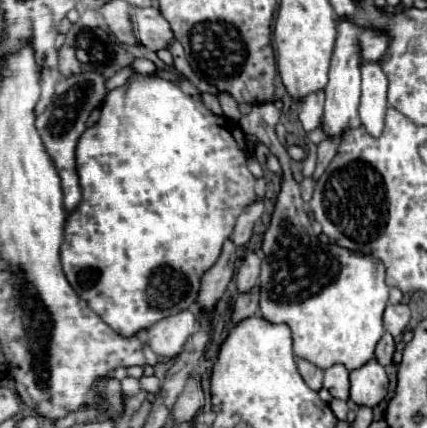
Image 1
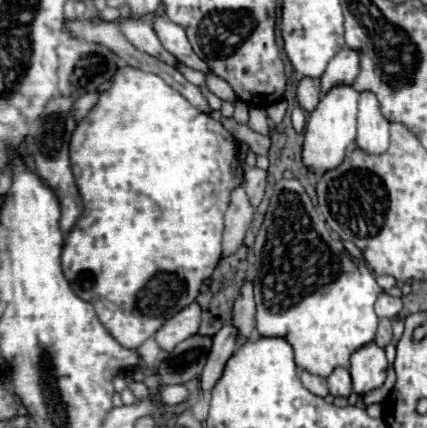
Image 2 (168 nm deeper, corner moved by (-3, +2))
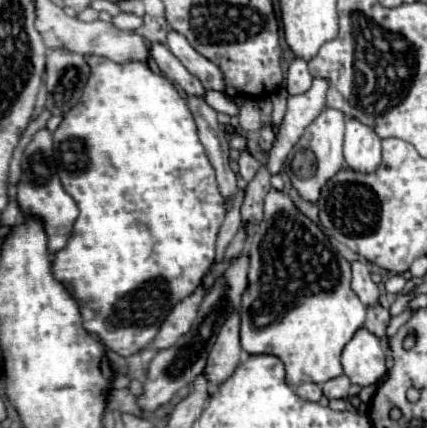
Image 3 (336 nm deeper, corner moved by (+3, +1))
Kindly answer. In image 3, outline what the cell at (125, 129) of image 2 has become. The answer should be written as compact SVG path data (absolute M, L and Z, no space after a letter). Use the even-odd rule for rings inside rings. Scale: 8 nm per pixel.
M88 56L86 60L92 68L92 74L90 74L88 84L84 88L84 94L82 94L80 102L64 116L64 120L60 122L60 126L54 132L54 146L56 146L56 154L58 154L56 156L58 158L58 176L62 180L62 186L74 198L74 202L78 204L78 210L80 210L68 244L60 252L54 254L54 276L56 276L56 280L60 280L64 284L64 288L70 292L70 296L78 302L80 314L84 320L84 328L90 334L94 334L96 338L100 338L112 352L116 352L120 356L130 356L130 354L146 348L148 342L152 342L154 336L158 334L162 320L170 314L174 304L182 302L186 296L190 296L200 286L202 276L206 274L206 270L210 268L210 264L214 262L214 256L216 256L216 236L218 236L218 230L220 230L224 214L226 214L226 204L216 188L214 168L210 166L210 160L198 140L192 112L188 110L186 100L176 90L176 86L140 62L116 64L116 62L102 58L102 56Z

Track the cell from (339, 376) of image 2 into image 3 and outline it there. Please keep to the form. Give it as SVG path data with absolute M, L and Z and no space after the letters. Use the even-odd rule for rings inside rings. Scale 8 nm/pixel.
M340 374L332 380L328 380L322 388L324 388L326 398L346 398L348 388L350 388L350 380L348 380L346 374Z

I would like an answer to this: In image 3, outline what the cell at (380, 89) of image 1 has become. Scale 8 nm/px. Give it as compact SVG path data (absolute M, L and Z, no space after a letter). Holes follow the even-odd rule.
M346 116L344 138L346 166L358 172L374 172L380 166L380 138L372 128L366 128L360 120Z

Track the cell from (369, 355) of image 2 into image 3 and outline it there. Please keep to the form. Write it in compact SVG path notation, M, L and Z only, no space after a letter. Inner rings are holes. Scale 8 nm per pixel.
M360 328L342 350L342 368L352 384L376 384L386 372L386 354L380 340L366 328Z

